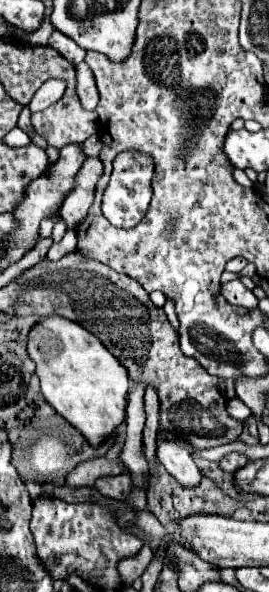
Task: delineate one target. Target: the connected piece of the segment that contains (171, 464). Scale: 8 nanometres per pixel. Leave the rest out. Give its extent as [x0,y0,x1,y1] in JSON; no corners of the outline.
[158,438,202,488]

